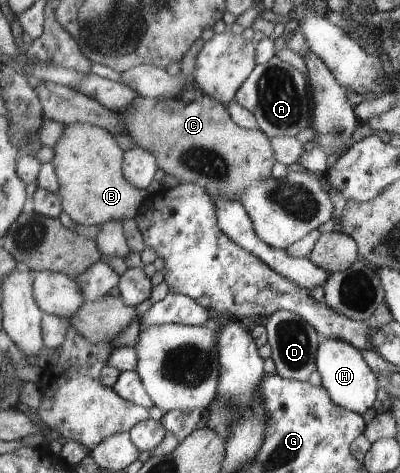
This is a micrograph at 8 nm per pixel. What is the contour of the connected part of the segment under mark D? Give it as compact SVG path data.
M278 310L266 323L269 335L269 345L272 349L271 358L276 367L276 373L282 377L308 382L310 376L317 371L317 349L322 337L301 315Z

